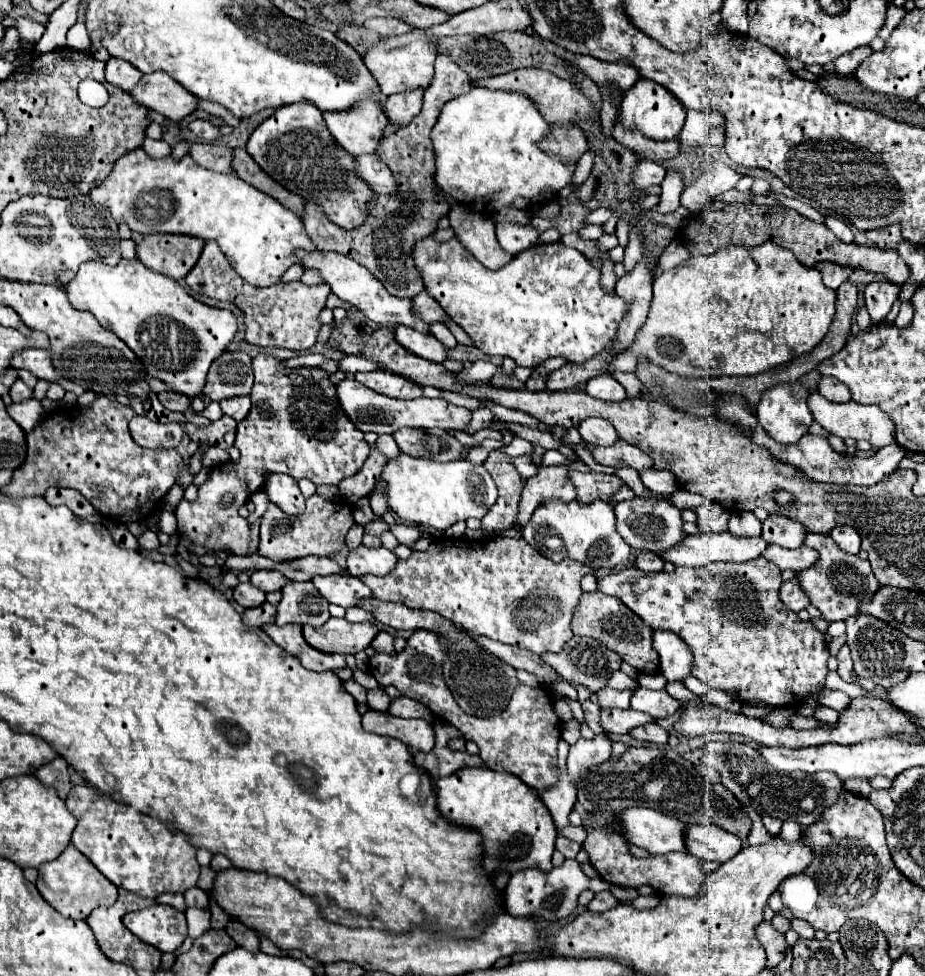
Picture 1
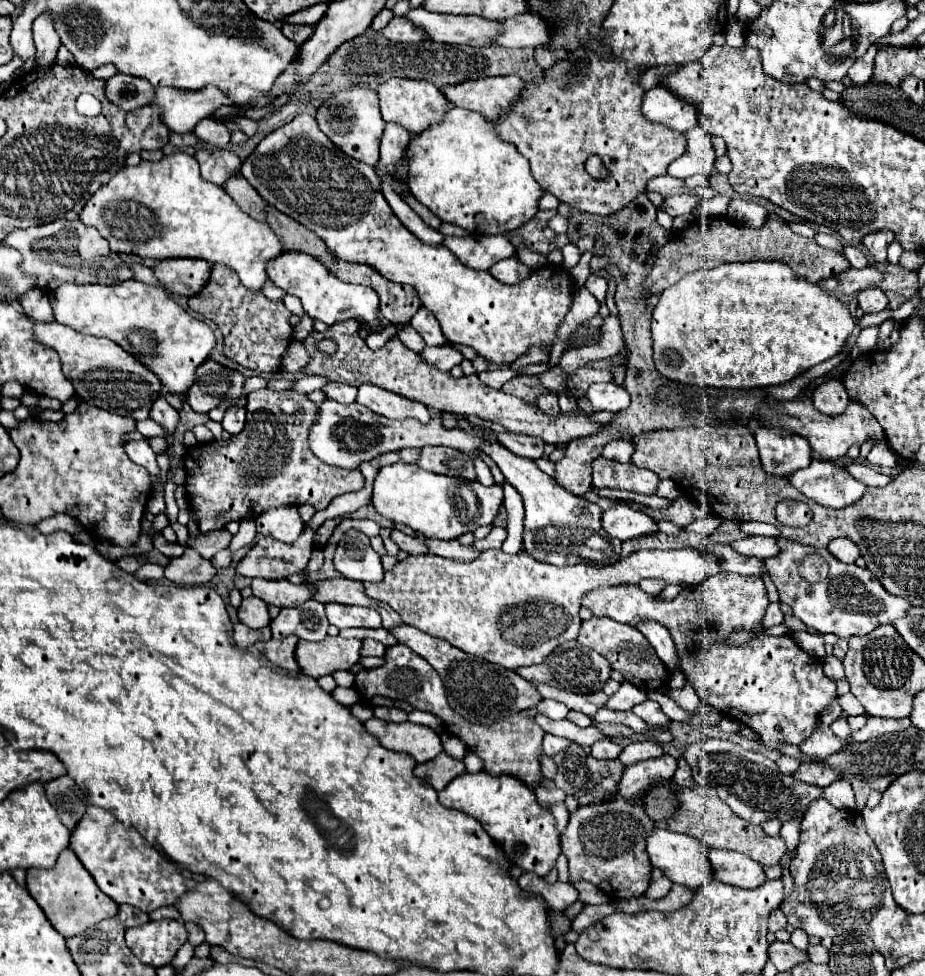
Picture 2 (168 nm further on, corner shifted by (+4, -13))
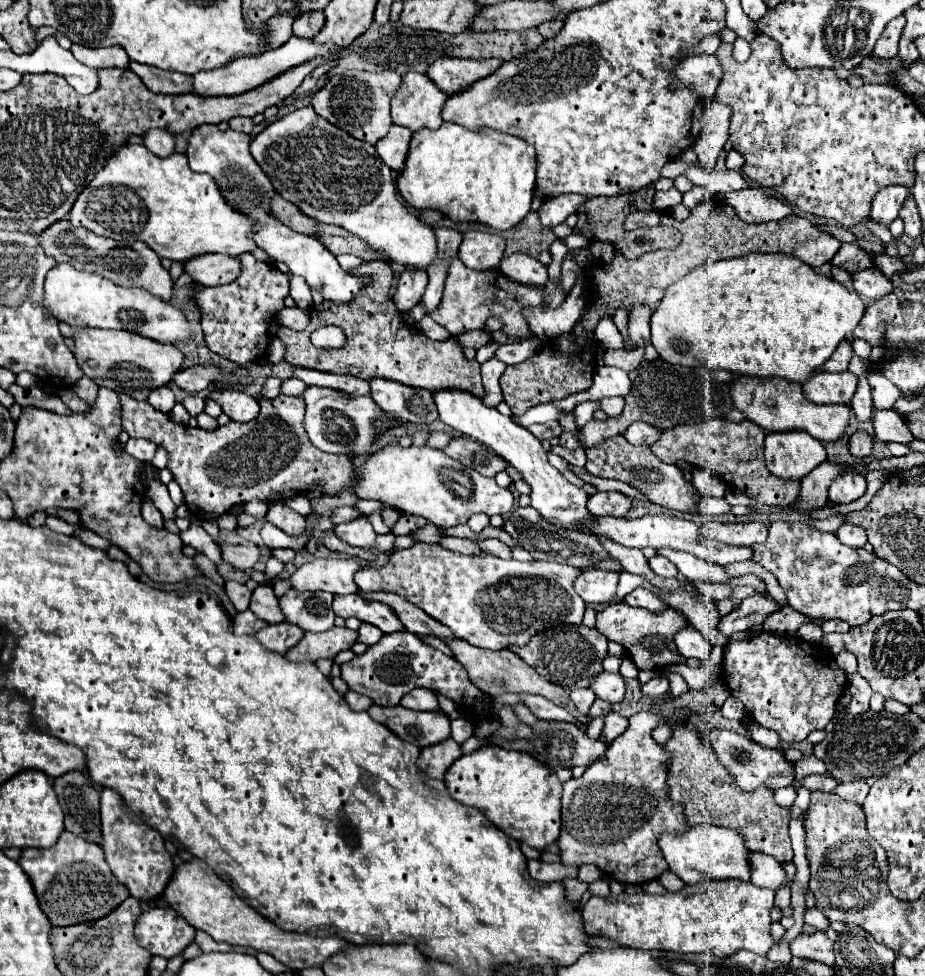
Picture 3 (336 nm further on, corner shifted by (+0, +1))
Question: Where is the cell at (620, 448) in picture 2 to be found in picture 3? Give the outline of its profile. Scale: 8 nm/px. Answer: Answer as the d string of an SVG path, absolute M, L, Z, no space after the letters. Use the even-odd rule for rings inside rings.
M635 422L635 424L631 424L625 432L623 432L623 436L631 442L631 444L655 444L657 440L659 440L659 436L661 436L661 428L657 428L657 426L653 426L653 424L645 424L645 422Z

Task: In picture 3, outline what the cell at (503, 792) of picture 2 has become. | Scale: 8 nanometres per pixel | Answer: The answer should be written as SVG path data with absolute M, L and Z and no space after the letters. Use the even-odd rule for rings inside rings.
M485 744L457 758L445 772L445 784L457 802L481 810L511 838L537 850L557 842L561 830L561 782L549 766L531 754Z

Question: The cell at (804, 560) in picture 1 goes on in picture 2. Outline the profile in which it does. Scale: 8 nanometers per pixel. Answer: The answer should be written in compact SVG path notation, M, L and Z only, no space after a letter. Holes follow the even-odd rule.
M707 544L707 546L701 546L701 550L713 550L713 554L717 554L717 558L725 558L725 570L727 572L737 572L737 574L743 574L743 576L763 576L763 574L767 574L767 568L765 568L763 560L743 556L743 554L735 552L731 546Z

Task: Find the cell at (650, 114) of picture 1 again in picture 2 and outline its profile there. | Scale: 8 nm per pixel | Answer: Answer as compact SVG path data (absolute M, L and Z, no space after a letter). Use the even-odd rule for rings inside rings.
M661 86L645 92L641 112L647 120L663 124L681 134L697 126L697 110L685 106L685 102L677 102L677 98L673 98L673 94L669 94L669 90Z

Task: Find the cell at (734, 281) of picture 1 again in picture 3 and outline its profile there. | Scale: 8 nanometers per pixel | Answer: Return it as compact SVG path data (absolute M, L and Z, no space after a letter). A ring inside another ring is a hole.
M745 254L739 258L727 258L727 260L719 260L713 264L703 264L693 268L687 276L683 276L681 280L677 280L675 284L671 284L659 304L659 308L655 310L655 314L651 316L651 344L655 346L657 354L661 360L669 362L669 364L677 364L677 366L705 366L705 368L713 368L713 370L729 370L735 374L749 374L749 376L759 376L759 378L783 378L783 380L793 380L799 384L805 384L815 370L819 370L829 358L831 354L837 350L837 346L845 340L847 334L853 332L853 328L859 324L861 316L863 316L865 304L861 302L859 294L853 290L847 290L841 282L817 274L811 266L803 264L797 258L785 256L785 254Z

